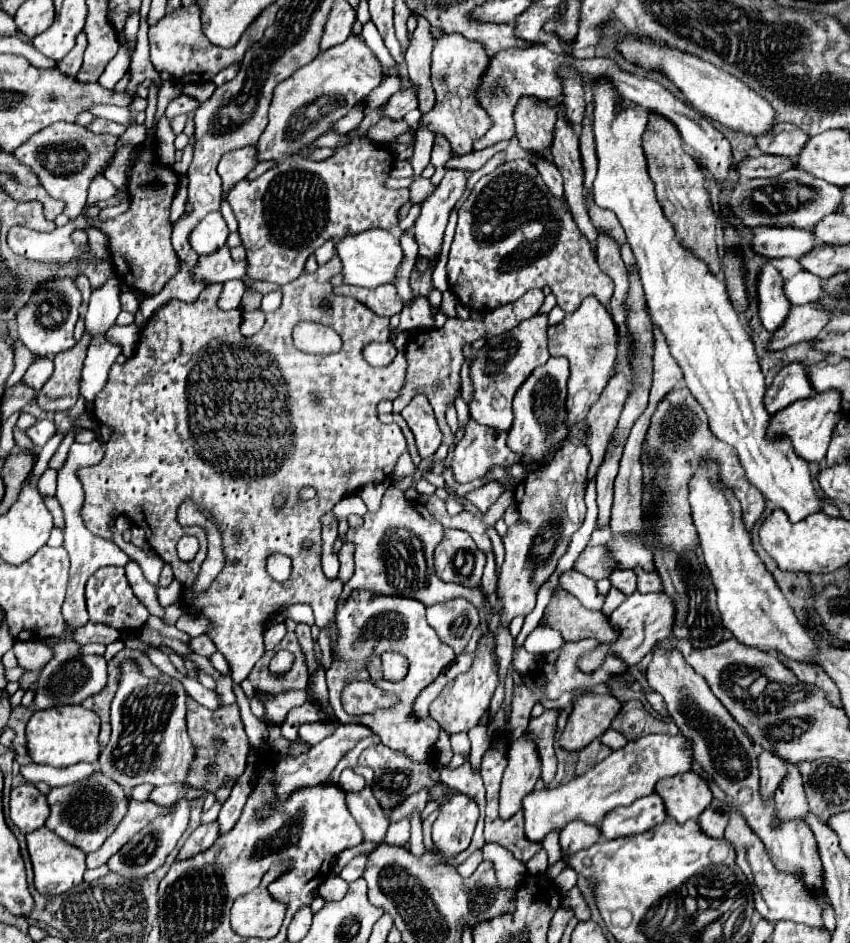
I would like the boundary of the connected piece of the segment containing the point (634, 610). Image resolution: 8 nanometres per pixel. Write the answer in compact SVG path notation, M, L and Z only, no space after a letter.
M638 590L634 594L630 594L612 614L610 614L610 622L612 626L620 628L620 642L616 644L602 644L600 648L596 648L594 652L590 652L588 656L584 656L580 660L580 670L584 672L592 672L596 670L606 652L618 652L620 658L624 662L628 662L628 666L638 664L654 646L656 640L660 638L668 638L674 632L674 622L676 622L676 604L672 600L672 596L668 596L666 592L654 592L654 594L640 594Z

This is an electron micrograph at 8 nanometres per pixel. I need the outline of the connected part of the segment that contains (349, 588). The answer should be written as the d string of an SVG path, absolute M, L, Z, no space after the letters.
M390 486L386 492L384 492L384 498L382 498L382 506L380 506L380 510L378 512L368 512L366 516L364 516L364 526L362 528L356 528L356 530L348 530L348 534L346 534L346 538L344 540L348 540L348 542L354 542L356 544L356 552L354 552L354 562L356 562L356 570L354 570L354 576L344 584L344 592L342 592L342 596L340 596L340 600L338 600L338 606L336 606L336 610L340 608L340 606L344 606L344 602L348 600L348 596L354 592L354 590L368 590L368 592L374 592L374 594L384 594L384 596L410 596L410 598L418 598L420 602L424 602L426 606L432 606L432 604L436 604L436 602L444 602L444 600L448 600L448 598L457 598L457 597L464 597L468 598L474 606L477 608L480 608L482 612L484 612L484 620L486 620L486 624L488 624L488 628L492 630L496 634L496 654L498 654L498 658L500 660L499 662L499 670L498 674L500 676L500 684L497 686L494 696L492 697L490 708L489 708L489 714L490 718L492 718L496 712L499 710L503 700L504 700L504 694L505 694L505 688L504 688L504 681L505 677L507 675L508 667L512 661L512 653L513 653L513 645L514 645L514 638L512 638L509 630L503 628L500 624L500 617L499 614L494 614L492 612L492 606L490 606L490 602L488 602L488 598L482 594L482 588L478 586L477 588L468 588L464 587L462 584L456 584L456 582L442 582L438 576L436 576L436 572L434 572L434 548L438 546L438 542L442 540L442 534L444 534L444 528L442 528L442 524L440 522L436 522L434 518L432 518L432 514L430 514L430 510L422 504L422 502L410 502L410 500L406 500L404 498L404 492L402 490L398 490L398 488L394 488L394 486Z

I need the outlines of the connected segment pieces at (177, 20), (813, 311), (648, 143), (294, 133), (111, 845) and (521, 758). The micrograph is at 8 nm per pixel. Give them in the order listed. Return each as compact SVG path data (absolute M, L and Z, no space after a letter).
M196 4L182 8L182 10L174 10L172 14L168 12L158 24L150 26L150 32L148 32L150 60L158 72L168 72L176 80L182 80L182 82L202 82L204 80L204 82L208 82L226 66L234 64L234 62L242 62L244 54L250 50L250 46L264 36L264 30L268 26L274 24L278 10L280 10L278 4L270 4L266 10L262 10L258 14L258 18L240 36L238 44L230 46L230 48L214 46L212 42L208 42L208 38L202 32L202 22L200 22L202 12Z
M804 304L804 306L794 306L790 310L784 326L772 334L772 340L768 344L770 350L782 350L786 346L804 342L804 340L814 340L824 324L828 324L828 318L834 312L830 310L820 310L818 304Z
M648 114L648 126L642 136L642 148L648 160L648 172L652 182L656 184L656 198L664 208L666 218L672 222L676 236L684 244L684 248L694 254L696 258L704 260L712 274L720 270L720 256L718 256L718 236L716 224L718 216L712 210L708 190L704 186L704 172L698 162L684 152L682 138L676 132L676 126L660 114Z
M350 34L346 42L320 52L310 64L302 66L286 84L278 84L270 106L270 122L262 132L256 148L260 162L282 160L296 154L308 142L328 132L328 126L342 118L352 104L360 102L382 82L382 64L366 46L364 38Z
M128 798L128 812L122 818L120 826L106 838L106 842L102 844L100 850L86 856L86 866L88 868L98 868L98 866L106 864L108 858L112 854L116 854L134 834L138 834L142 828L146 828L154 818L166 816L172 810L174 810L172 806L160 806L160 804L154 804L150 800L138 802L134 798Z
M524 732L508 750L508 768L504 770L502 788L500 788L500 816L514 816L522 808L522 800L526 794L534 790L540 772L542 772L542 760L536 750L536 740L530 738L528 732Z

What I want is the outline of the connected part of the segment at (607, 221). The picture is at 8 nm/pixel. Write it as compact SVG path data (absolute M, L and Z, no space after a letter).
M590 202L588 204L588 212L590 212L590 218L594 220L594 226L596 228L600 228L600 230L608 230L610 234L612 234L612 238L616 236L616 242L620 242L620 244L624 244L624 230L620 228L620 222L618 222L618 218L610 212L610 210L602 210L602 208L598 208L598 206L594 206L594 202Z

